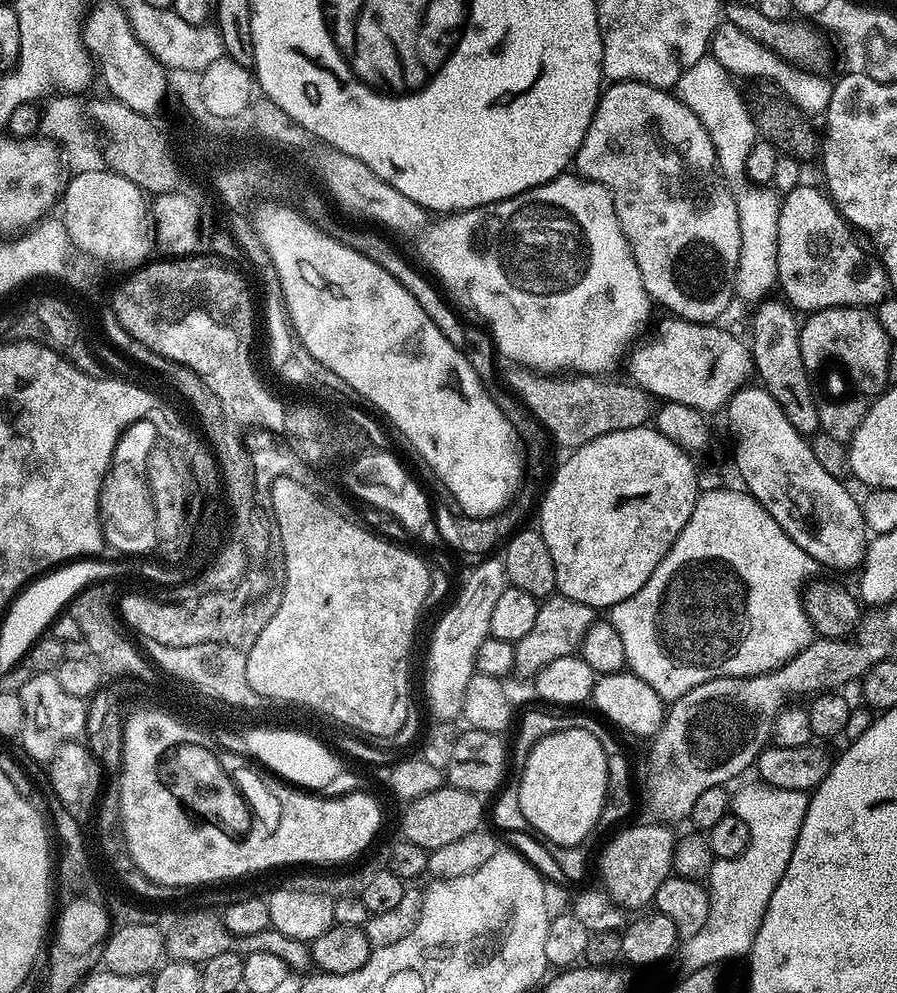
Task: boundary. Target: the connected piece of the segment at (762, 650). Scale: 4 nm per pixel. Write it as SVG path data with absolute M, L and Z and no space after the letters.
M731 486L716 489L713 492L701 491L696 498L694 514L690 514L690 522L686 522L686 526L682 530L682 534L678 534L674 546L670 546L670 550L664 555L662 562L658 562L658 570L654 570L654 574L650 574L646 586L642 586L642 590L638 590L638 594L618 602L610 609L610 619L614 630L618 630L618 635L622 637L622 646L626 646L627 671L642 678L642 682L646 682L646 686L652 687L654 694L661 696L665 702L677 700L682 694L694 690L694 686L702 686L702 682L710 682L719 676L757 676L763 672L780 668L790 658L794 658L802 650L806 650L806 646L810 646L813 642L813 622L808 615L805 597L803 595L800 597L800 591L803 590L804 583L818 571L816 560L810 554L806 554L806 550L802 550L802 546L798 546L787 536L782 530L782 526L778 526L778 522L774 522L771 514L754 497L748 495L747 491L739 491L735 492Z

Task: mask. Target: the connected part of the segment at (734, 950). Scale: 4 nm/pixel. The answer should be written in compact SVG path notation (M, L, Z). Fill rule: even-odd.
M763 782L757 785L757 788L735 793L731 811L746 822L750 842L738 858L712 861L706 881L710 902L708 921L698 934L683 941L678 952L685 973L720 966L723 960L732 960L735 956L747 957L754 946L758 926L762 926L766 906L770 906L770 894L778 890L778 882L782 882L782 874L786 874L790 854L794 854L796 839L806 818L809 793L772 788Z

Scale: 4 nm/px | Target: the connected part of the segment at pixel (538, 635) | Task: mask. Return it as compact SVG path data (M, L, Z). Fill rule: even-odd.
M559 594L547 597L540 604L538 618L534 618L534 627L523 638L515 641L516 672L528 678L535 678L541 670L550 666L550 662L558 662L558 658L577 655L581 642L597 619L597 609L586 606L582 602L574 602Z

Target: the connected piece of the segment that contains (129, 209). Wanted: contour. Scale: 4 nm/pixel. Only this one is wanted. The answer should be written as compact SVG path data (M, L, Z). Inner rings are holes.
M113 171L78 172L69 180L62 188L62 219L69 241L79 250L108 256L108 260L128 260L134 269L142 265L154 252L154 229L144 189Z

